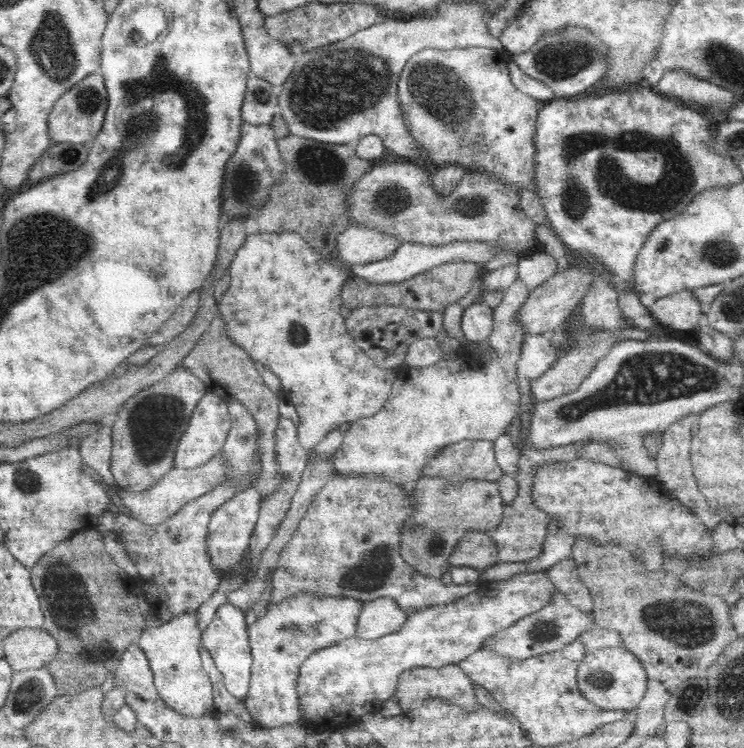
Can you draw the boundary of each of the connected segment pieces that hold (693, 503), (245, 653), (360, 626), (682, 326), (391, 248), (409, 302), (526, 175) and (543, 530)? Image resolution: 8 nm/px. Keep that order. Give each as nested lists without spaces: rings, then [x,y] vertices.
[[[687,414],[676,422],[673,422],[664,432],[662,446],[656,456],[657,459],[657,480],[663,483],[663,487],[669,494],[677,498],[682,504],[691,509],[707,528],[716,529],[724,520],[722,516],[708,504],[706,497],[702,495],[698,488],[698,483],[693,475],[693,465],[691,464],[691,440],[690,428],[692,424],[699,422],[699,415]]]
[[[226,602],[220,605],[210,624],[201,631],[199,646],[206,648],[211,654],[218,670],[222,673],[228,692],[237,699],[243,699],[248,694],[251,679],[251,646],[249,645],[249,627],[246,626],[246,614],[236,606]]]
[[[382,597],[366,601],[358,617],[356,636],[374,640],[396,633],[404,626],[408,616],[393,598]]]
[[[684,290],[658,299],[652,307],[649,308],[652,319],[656,324],[674,330],[692,330],[698,327],[698,320],[702,314],[702,306],[697,298],[693,297],[694,291]]]
[[[361,224],[351,225],[336,239],[338,259],[350,268],[389,258],[401,244],[395,236]]]
[[[469,261],[442,264],[437,268],[415,275],[409,280],[388,285],[368,283],[352,275],[346,280],[342,293],[340,293],[340,299],[342,299],[343,306],[352,311],[361,306],[388,305],[443,313],[450,304],[458,302],[472,290],[474,280],[478,276],[480,276],[478,264]]]
[[[428,48],[414,54],[406,63],[398,82],[399,102],[407,112],[411,136],[423,146],[435,168],[456,164],[468,171],[486,172],[498,181],[512,184],[514,188],[538,193],[538,183],[534,179],[534,146],[540,102],[512,83],[506,67],[507,62],[502,60],[502,56],[490,48]]]
[[[590,439],[559,446],[549,449],[536,450],[535,448],[522,448],[520,450],[520,460],[518,462],[518,474],[515,478],[518,481],[518,494],[510,506],[504,506],[504,514],[500,526],[490,535],[498,547],[498,556],[500,562],[505,563],[523,563],[530,560],[531,557],[538,556],[542,552],[544,541],[548,536],[548,525],[551,518],[543,510],[540,510],[531,497],[531,486],[533,485],[533,474],[544,461],[568,461],[571,458],[578,457],[582,446],[592,442]]]

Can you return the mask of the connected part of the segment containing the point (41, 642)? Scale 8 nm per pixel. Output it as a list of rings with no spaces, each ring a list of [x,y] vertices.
[[[20,628],[2,641],[5,659],[12,670],[42,668],[56,658],[58,643],[44,628]]]

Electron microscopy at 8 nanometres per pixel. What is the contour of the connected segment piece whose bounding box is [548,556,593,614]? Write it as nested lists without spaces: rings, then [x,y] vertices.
[[[572,556],[549,568],[550,579],[562,594],[586,614],[593,614],[593,598],[588,587],[583,583]]]

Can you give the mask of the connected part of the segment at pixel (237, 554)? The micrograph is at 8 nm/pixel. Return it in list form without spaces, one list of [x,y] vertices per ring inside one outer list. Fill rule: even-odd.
[[[248,486],[236,493],[234,498],[222,503],[211,514],[206,545],[208,545],[208,556],[212,559],[214,567],[220,571],[220,576],[231,573],[236,565],[245,561],[252,533],[259,520],[261,504],[261,494],[255,488]]]

